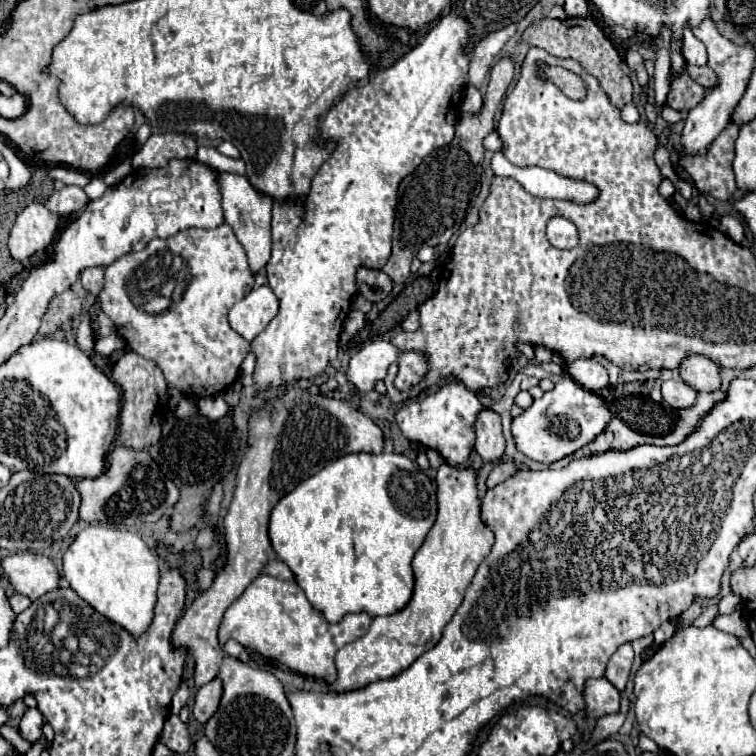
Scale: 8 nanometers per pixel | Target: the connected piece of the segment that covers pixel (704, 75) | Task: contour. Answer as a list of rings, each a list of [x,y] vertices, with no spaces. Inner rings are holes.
[[[687,63],[687,73],[691,79],[695,79],[699,85],[703,85],[705,89],[713,89],[717,85],[717,75],[713,73],[713,69],[709,69],[707,65],[699,67],[699,65],[689,65]]]

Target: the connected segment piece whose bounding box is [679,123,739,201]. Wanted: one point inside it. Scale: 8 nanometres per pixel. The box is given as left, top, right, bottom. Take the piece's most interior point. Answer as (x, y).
(713, 173)

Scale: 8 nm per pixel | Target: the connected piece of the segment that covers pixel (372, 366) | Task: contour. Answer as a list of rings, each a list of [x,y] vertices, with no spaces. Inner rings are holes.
[[[377,339],[363,347],[349,361],[349,383],[353,383],[359,391],[371,391],[375,387],[375,381],[387,375],[387,367],[395,361],[393,353],[395,347],[383,339]]]

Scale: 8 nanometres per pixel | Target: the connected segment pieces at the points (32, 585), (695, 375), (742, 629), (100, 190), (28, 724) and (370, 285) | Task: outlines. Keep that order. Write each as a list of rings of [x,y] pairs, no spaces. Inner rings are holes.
[[[15,553],[1,559],[7,581],[15,593],[27,595],[31,601],[39,599],[51,589],[59,587],[59,573],[53,561],[37,553]]]
[[[689,355],[679,365],[681,379],[695,391],[713,391],[719,387],[719,367],[701,355]]]
[[[735,611],[735,613],[729,615],[729,617],[717,615],[715,621],[713,621],[713,625],[719,627],[719,629],[725,629],[725,631],[729,631],[729,633],[733,633],[735,637],[751,637],[749,627],[747,627],[747,621],[745,621],[745,617],[743,617],[741,611]]]
[[[93,177],[93,179],[83,187],[83,191],[87,193],[89,199],[99,199],[99,197],[105,193],[105,189],[107,189],[107,185],[103,183],[101,177]]]
[[[27,709],[25,715],[23,715],[23,719],[21,719],[21,727],[19,727],[21,735],[27,741],[35,743],[43,735],[41,727],[43,727],[43,715],[41,715],[41,711],[39,709]]]
[[[361,265],[361,269],[357,269],[357,289],[371,303],[379,303],[391,293],[393,283],[381,269],[365,269]]]

